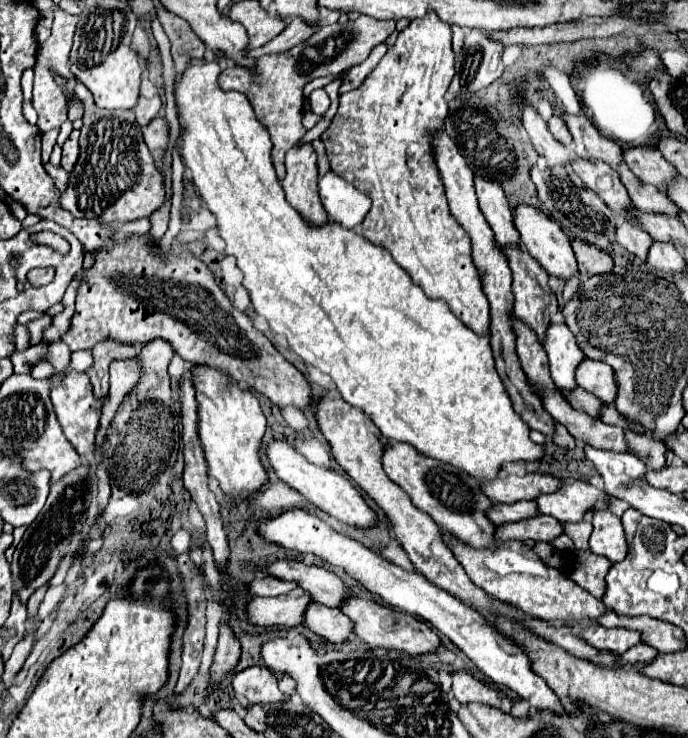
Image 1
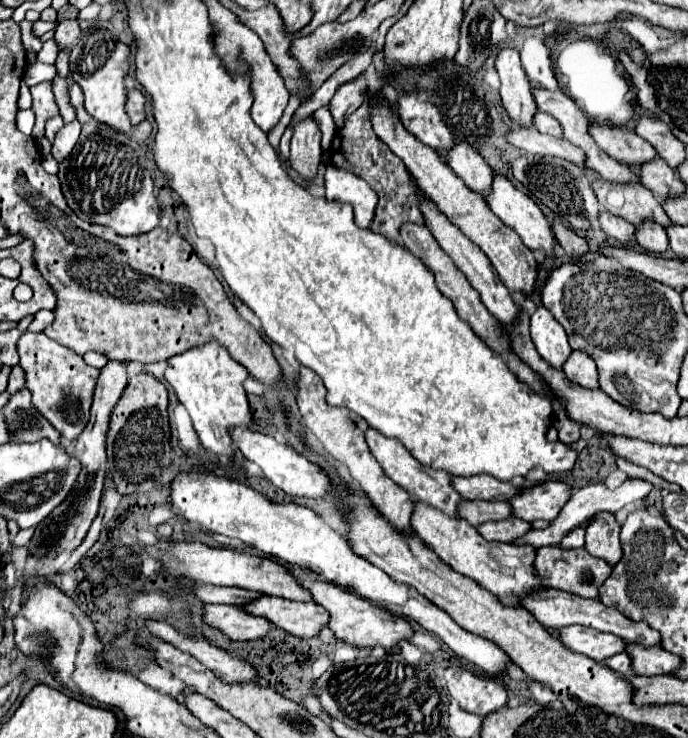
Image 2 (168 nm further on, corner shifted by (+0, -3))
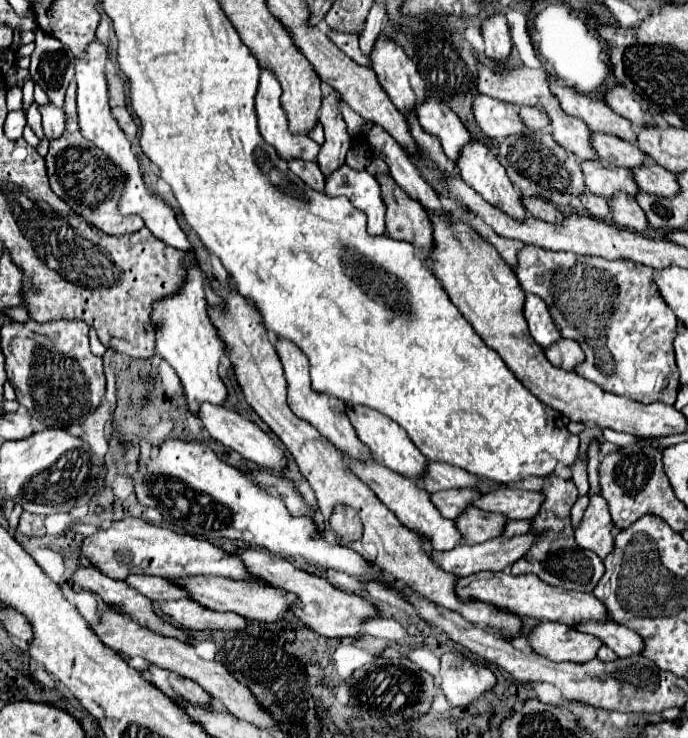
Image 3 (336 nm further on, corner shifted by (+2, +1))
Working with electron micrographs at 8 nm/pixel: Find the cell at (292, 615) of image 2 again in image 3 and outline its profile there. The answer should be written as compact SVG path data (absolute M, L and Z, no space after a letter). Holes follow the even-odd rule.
M182 577L182 579L170 579L170 583L186 589L188 597L206 609L232 611L244 619L254 619L262 623L280 621L288 609L288 601L292 601L292 593L272 589L262 581L236 581L230 577Z

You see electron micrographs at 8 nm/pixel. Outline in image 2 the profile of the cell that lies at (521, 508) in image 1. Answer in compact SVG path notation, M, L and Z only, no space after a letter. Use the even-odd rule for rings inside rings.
M462 501L458 515L478 527L486 521L502 521L512 517L512 507L504 501Z

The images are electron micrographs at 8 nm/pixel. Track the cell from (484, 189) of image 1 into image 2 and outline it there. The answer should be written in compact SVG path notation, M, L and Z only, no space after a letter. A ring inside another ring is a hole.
M456 141L454 153L450 153L448 165L450 165L450 169L464 181L464 185L466 185L468 189L472 189L474 193L482 195L484 199L490 195L494 173L492 173L492 169L484 163L482 155L476 153L468 143Z

